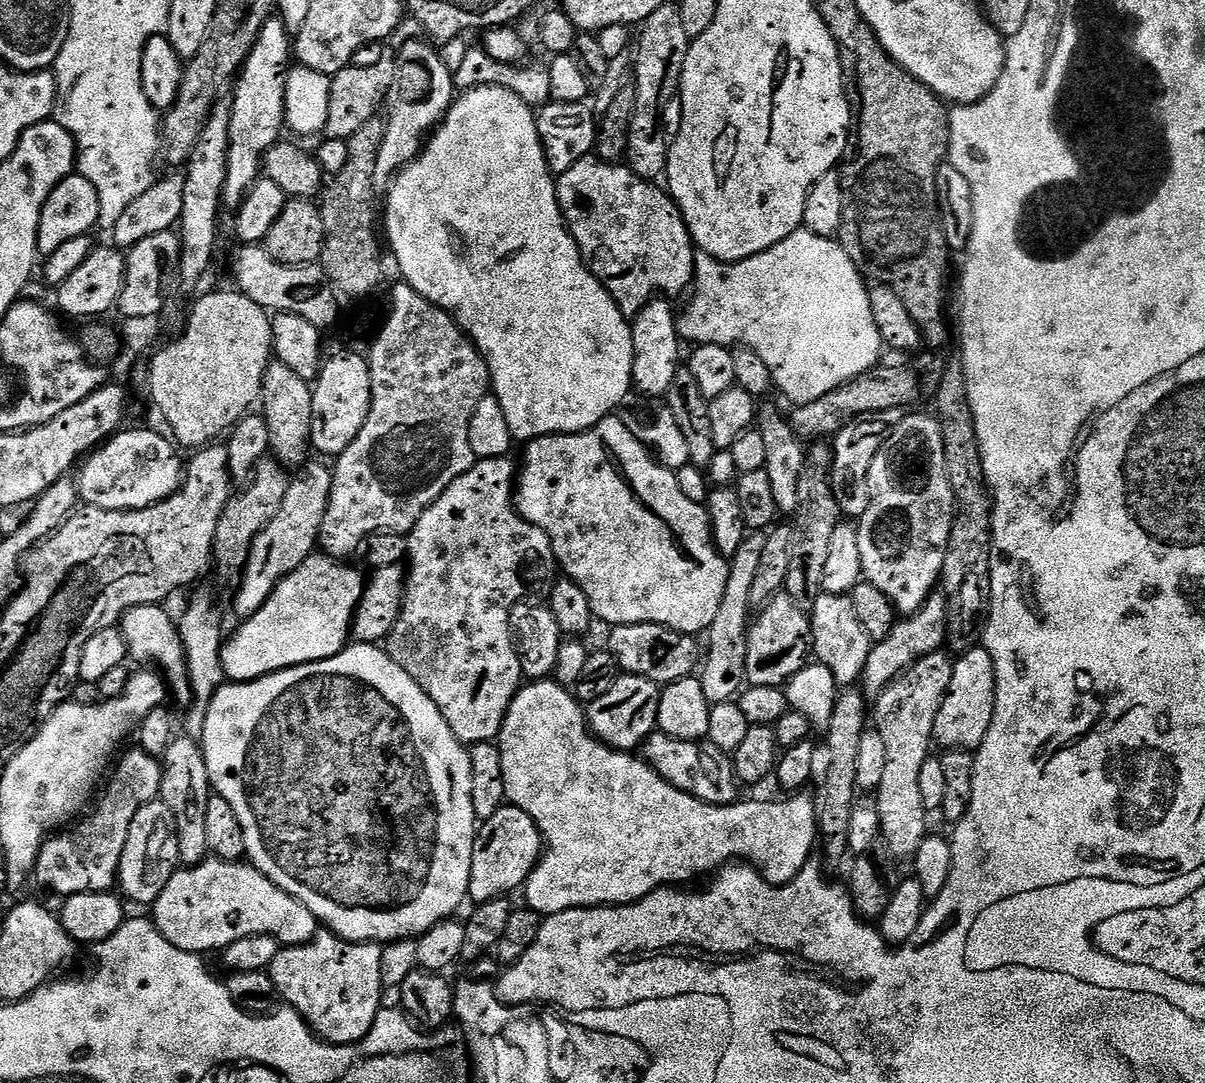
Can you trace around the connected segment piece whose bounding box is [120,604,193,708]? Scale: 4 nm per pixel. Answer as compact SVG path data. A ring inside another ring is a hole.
M160 604L138 605L126 610L120 621L120 633L128 647L129 659L140 662L142 666L150 666L156 662L162 671L167 689L172 692L175 702L189 707L193 703L192 690L188 680L188 665L181 640L179 625Z

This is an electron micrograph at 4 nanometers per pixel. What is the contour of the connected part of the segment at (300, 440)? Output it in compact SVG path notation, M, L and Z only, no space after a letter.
M273 359L264 371L262 415L268 423L270 448L275 459L292 470L299 469L309 459L307 456L308 452L310 453L312 394L309 381L298 378L298 374L294 374L294 370L290 370L290 366L286 366L281 360Z

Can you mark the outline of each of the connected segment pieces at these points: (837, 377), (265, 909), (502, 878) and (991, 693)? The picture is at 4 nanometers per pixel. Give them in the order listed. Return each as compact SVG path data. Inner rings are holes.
M836 256L836 272L828 272L828 276L820 278L802 278L802 288L766 288L766 292L694 292L692 299L692 313L689 316L681 315L678 320L678 331L685 341L696 340L697 345L701 344L722 344L731 345L731 340L740 340L747 347L753 348L766 362L766 366L772 372L772 383L778 389L781 388L790 399L793 405L809 404L842 386L848 380L856 376L863 376L865 372L871 372L877 367L876 344L878 345L878 329L874 322L874 314L870 310L869 289L864 288L864 280L856 269L857 261L849 256Z
M208 856L199 864L178 868L163 887L150 912L156 929L172 946L203 956L214 950L222 952L246 937L273 936L281 945L289 946L307 944L317 935L317 931L312 929L312 921L317 919L316 915L302 901L284 892L250 862L230 861L217 856Z
M503 807L478 828L468 887L468 895L476 904L507 897L515 888L523 889L546 848L540 827L524 808Z
M982 646L965 651L952 665L952 681L944 693L932 731L935 743L944 748L969 748L975 750L988 736L996 709L996 664L992 655Z

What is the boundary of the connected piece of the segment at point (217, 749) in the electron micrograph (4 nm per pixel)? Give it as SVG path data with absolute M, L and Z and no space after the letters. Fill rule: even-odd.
M284 668L280 672L271 672L270 675L263 676L261 680L225 682L213 694L212 700L208 703L210 714L202 716L202 724L204 724L202 745L211 787L214 789L215 795L230 802L230 810L236 812L238 822L242 826L244 851L249 861L253 858L262 858L258 854L262 854L266 850L266 834L264 834L264 830L258 828L262 822L252 814L252 810L248 806L248 798L244 794L244 784L242 784L244 754L248 754L248 746L252 742L252 730L254 730L256 722L260 720L266 706L274 700L274 696L278 696L286 688L286 684L292 684L310 674L314 674L314 672L299 672L297 668Z

